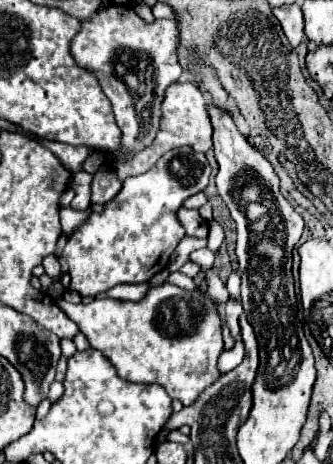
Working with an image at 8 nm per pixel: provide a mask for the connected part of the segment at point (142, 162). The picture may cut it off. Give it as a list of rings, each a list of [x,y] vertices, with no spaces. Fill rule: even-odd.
[[[176,82],[170,88],[166,88],[166,98],[162,102],[162,126],[160,126],[160,132],[158,132],[154,144],[150,148],[146,148],[146,152],[136,154],[134,158],[130,158],[124,164],[112,164],[112,168],[116,170],[120,180],[126,180],[128,176],[150,170],[158,162],[158,158],[162,154],[166,154],[166,150],[180,148],[186,144],[192,146],[196,152],[210,150],[212,148],[212,124],[210,124],[208,112],[206,112],[206,98],[198,90],[198,86],[194,86],[190,82]]]

